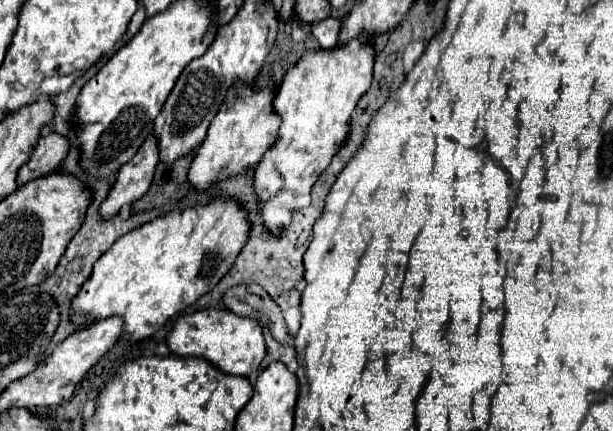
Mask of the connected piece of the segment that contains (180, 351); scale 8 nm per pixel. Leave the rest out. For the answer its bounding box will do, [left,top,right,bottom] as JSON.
[168,309,266,377]

